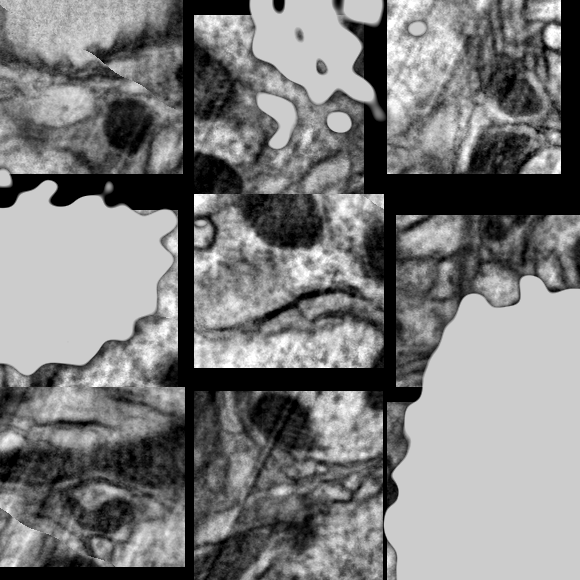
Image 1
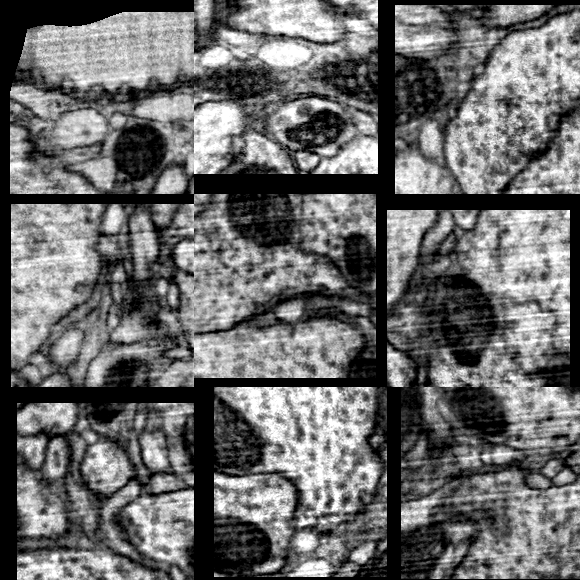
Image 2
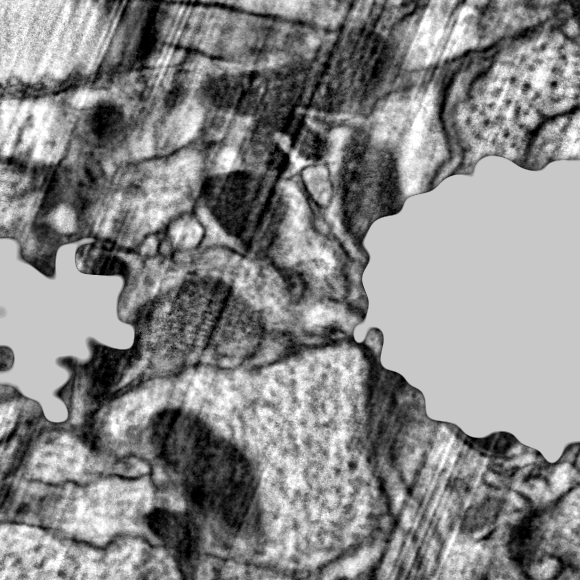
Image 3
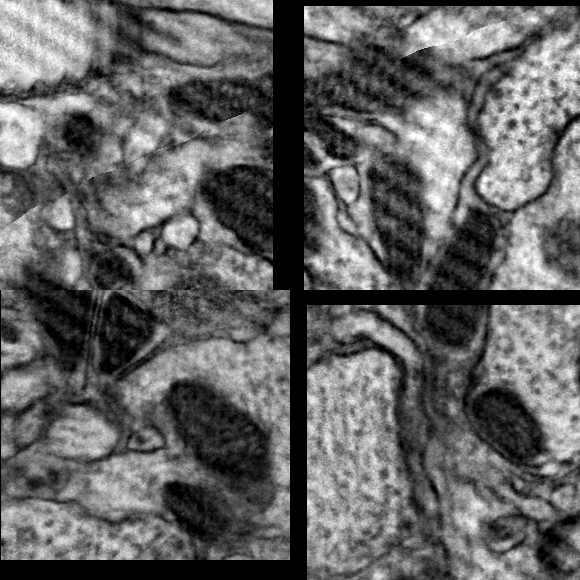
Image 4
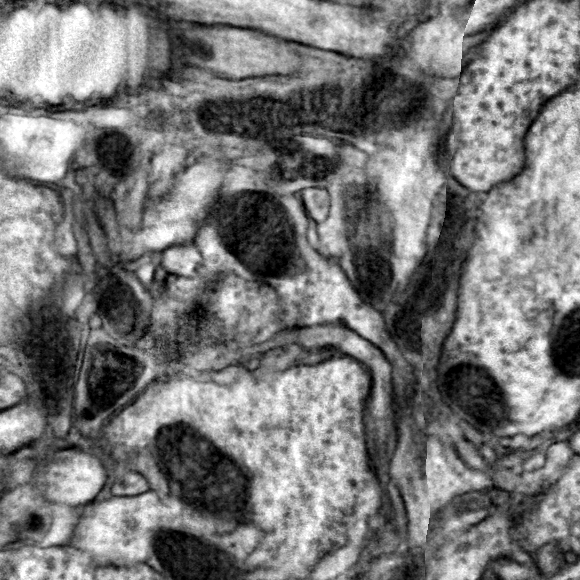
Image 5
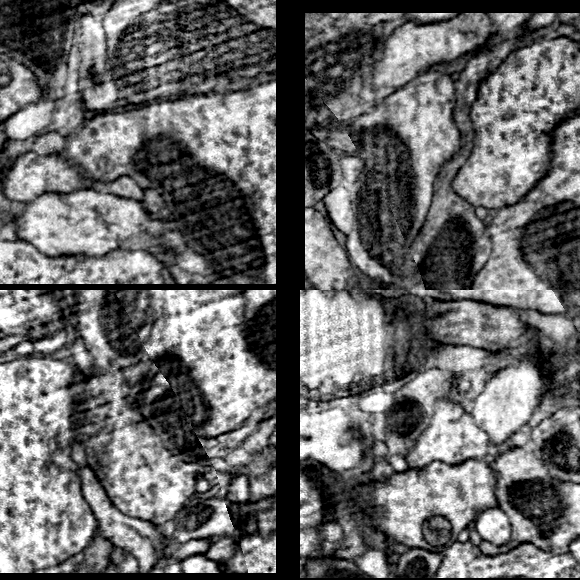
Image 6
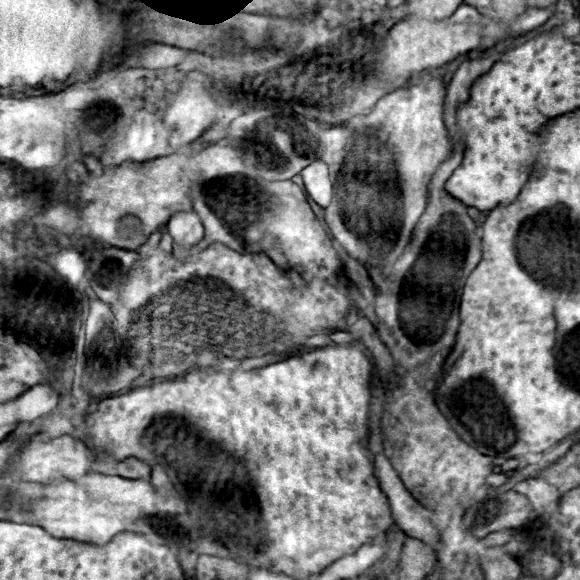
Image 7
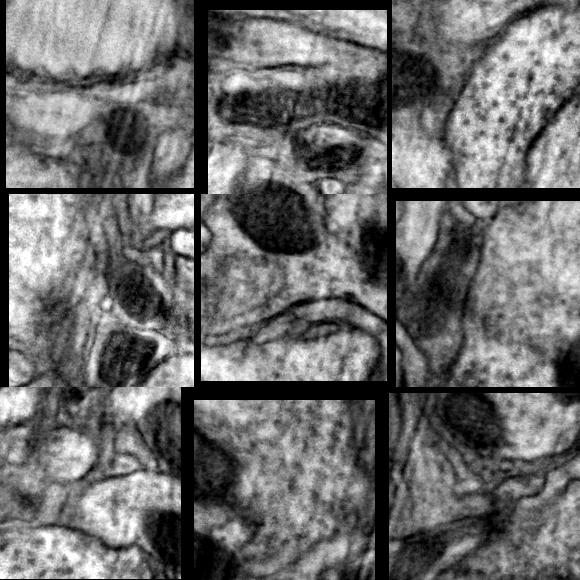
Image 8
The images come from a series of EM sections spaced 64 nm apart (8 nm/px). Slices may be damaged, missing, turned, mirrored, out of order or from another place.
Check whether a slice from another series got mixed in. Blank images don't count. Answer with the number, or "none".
none

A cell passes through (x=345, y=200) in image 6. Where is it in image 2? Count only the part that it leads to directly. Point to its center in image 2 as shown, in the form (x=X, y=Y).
(x=306, y=161)

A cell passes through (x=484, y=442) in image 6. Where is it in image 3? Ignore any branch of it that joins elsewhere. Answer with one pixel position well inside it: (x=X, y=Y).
(x=142, y=144)

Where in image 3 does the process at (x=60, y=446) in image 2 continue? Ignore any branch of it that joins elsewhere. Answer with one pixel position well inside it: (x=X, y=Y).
(x=4, y=456)

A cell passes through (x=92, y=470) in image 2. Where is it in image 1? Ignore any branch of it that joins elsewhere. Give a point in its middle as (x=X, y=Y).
(x=495, y=289)

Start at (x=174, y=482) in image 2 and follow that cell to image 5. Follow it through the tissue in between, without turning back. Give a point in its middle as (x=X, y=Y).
(x=134, y=483)

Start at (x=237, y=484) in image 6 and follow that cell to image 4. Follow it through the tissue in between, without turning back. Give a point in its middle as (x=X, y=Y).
(x=563, y=497)

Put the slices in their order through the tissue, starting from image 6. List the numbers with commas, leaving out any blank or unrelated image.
6, 7, 3, 4, 5, 8, 1, 2

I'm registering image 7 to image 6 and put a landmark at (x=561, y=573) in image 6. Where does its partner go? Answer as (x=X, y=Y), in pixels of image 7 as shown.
(x=254, y=271)

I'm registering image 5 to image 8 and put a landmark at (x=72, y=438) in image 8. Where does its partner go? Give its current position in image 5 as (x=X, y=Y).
(x=82, y=458)

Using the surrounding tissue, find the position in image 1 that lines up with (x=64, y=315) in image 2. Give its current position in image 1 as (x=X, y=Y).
(x=434, y=97)

